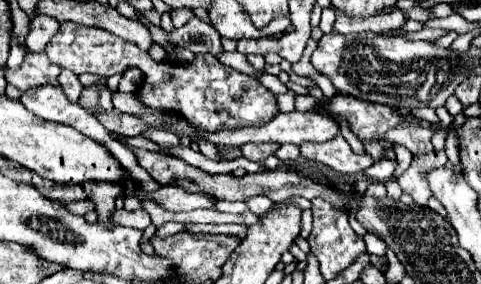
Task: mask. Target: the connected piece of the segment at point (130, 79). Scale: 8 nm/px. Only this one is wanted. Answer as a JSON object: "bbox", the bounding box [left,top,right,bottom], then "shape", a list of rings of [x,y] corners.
{"bbox":[118,68,142,92],"shape":[[[136,68],[126,70],[126,74],[124,74],[122,80],[120,80],[118,90],[120,90],[120,92],[136,92],[138,86],[140,86],[140,82],[142,82],[142,74],[140,74],[140,70],[136,70]]]}

